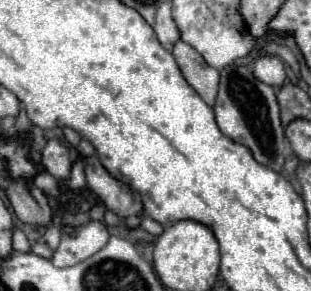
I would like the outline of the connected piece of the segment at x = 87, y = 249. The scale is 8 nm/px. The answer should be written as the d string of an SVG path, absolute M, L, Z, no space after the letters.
M88 222L84 226L78 226L78 234L76 236L62 236L58 250L54 252L54 266L58 268L66 268L66 266L74 266L90 256L94 256L98 250L102 250L102 246L106 246L108 242L108 230L102 222Z

